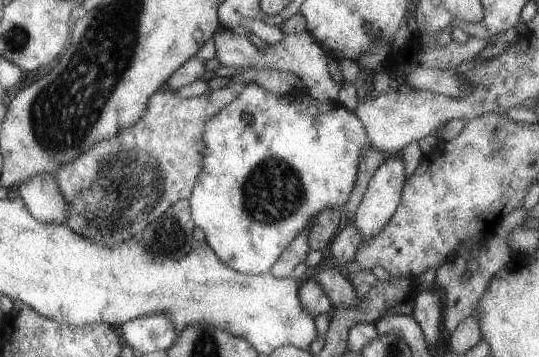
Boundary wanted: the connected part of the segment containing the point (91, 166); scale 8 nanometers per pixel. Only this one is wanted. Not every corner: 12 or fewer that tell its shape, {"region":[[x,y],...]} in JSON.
{"region":[[252,82],[162,88],[54,175],[66,225],[138,237],[203,171],[207,121]]}

